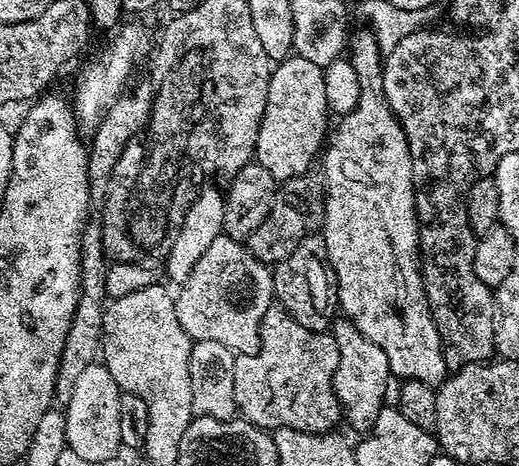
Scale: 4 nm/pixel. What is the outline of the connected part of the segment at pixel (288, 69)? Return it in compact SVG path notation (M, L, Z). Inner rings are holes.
M296 53L272 68L267 89L267 105L259 125L255 162L263 165L278 181L297 179L306 174L313 158L320 156L331 123L327 93L323 93L323 68Z

